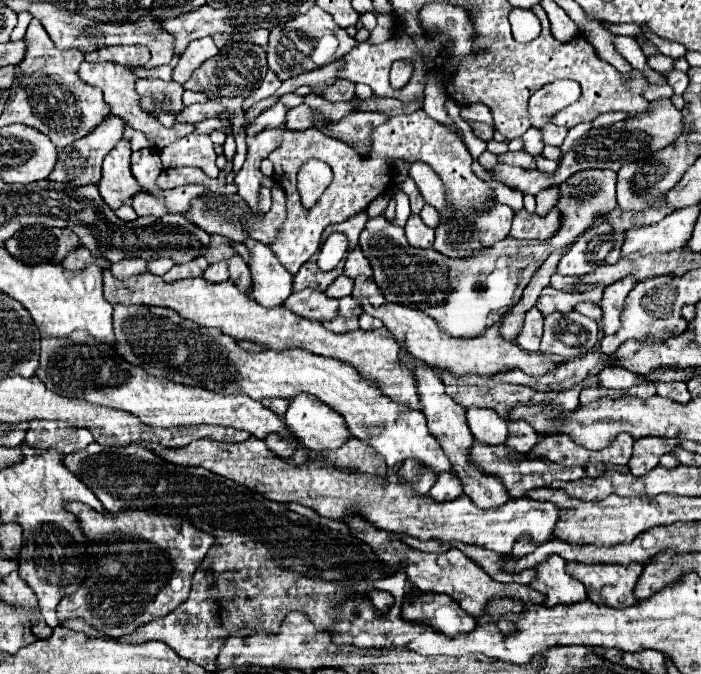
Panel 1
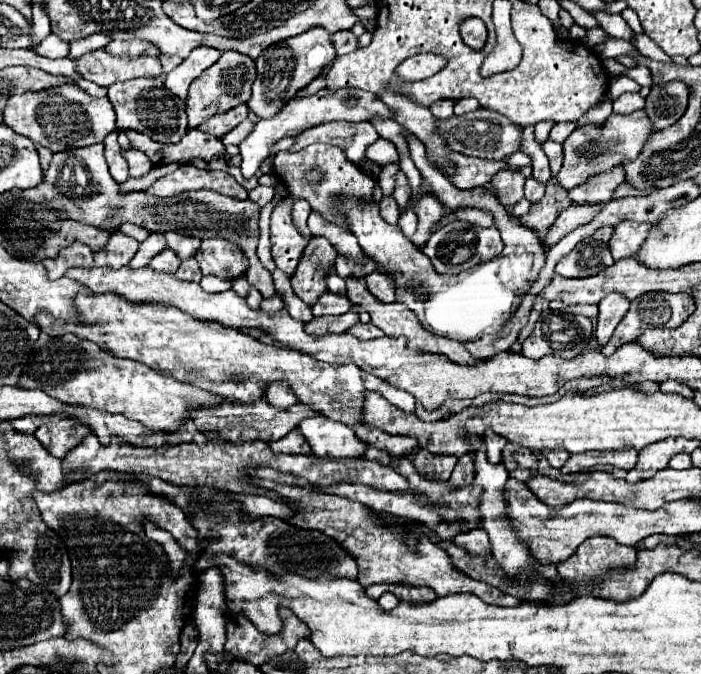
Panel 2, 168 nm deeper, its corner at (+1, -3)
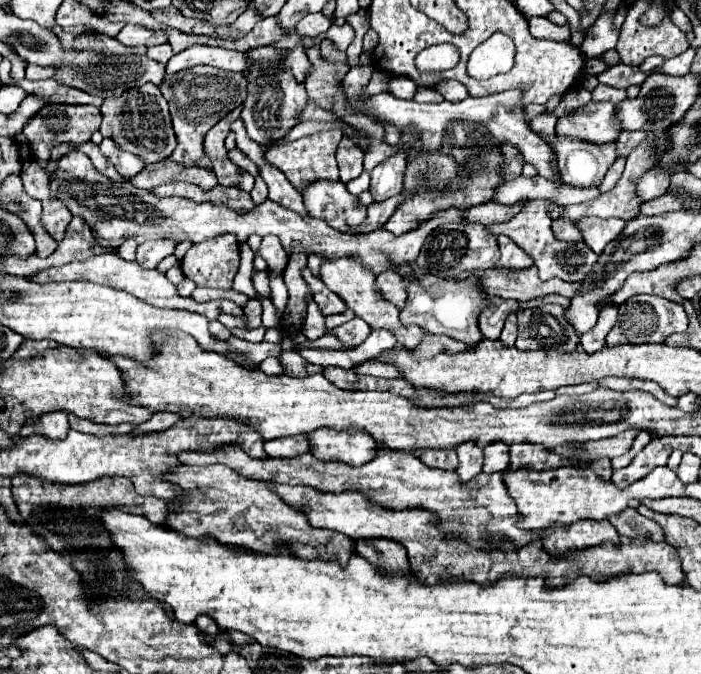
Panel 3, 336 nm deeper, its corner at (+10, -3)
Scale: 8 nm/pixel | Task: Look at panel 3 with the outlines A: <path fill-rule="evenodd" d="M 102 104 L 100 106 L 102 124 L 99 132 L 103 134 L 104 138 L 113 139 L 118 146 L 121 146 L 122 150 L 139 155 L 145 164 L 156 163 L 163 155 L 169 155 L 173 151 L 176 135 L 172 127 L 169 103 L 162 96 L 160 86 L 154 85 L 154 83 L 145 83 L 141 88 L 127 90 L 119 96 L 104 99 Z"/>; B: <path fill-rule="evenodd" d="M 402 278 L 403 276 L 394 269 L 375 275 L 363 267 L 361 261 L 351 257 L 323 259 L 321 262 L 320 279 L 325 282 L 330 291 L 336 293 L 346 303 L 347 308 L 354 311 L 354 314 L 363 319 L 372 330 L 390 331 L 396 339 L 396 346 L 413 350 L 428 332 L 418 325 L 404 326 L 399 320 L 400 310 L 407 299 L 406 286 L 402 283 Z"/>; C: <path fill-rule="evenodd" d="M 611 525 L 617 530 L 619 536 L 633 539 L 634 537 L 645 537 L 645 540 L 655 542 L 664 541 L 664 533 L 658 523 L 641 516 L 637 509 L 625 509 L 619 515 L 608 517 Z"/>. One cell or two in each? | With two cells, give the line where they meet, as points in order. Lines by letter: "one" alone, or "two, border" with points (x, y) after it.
A: one
B: two, border (376, 275), (374, 284), (379, 293), (399, 310)
C: one

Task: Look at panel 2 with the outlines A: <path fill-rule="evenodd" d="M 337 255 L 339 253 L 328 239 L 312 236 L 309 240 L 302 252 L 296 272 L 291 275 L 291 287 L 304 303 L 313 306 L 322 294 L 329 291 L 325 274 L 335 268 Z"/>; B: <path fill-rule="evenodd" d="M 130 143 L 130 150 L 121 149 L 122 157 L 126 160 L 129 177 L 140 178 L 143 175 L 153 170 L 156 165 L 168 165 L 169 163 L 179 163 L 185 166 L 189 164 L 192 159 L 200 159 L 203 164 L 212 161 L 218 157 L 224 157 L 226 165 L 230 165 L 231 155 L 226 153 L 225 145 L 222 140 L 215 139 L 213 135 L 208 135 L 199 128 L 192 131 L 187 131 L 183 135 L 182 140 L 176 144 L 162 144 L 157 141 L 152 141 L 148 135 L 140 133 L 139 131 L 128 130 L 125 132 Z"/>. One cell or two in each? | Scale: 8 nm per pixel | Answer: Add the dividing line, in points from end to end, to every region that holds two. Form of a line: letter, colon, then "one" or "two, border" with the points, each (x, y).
A: one
B: two, border (131, 148), (141, 150), (154, 166)

